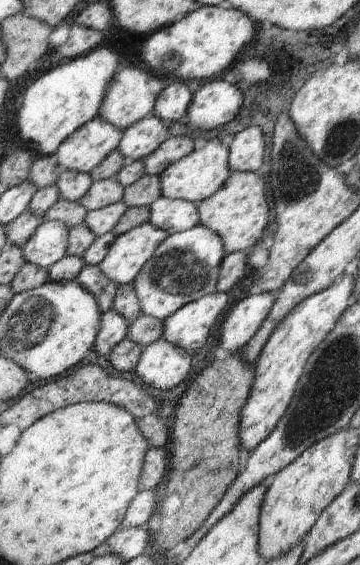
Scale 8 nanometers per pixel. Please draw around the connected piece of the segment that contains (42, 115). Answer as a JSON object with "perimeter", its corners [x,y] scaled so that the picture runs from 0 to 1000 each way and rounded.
{"perimeter":[[[281,80],[219,101],[172,108],[103,136],[64,165],[64,186],[50,198],[53,242],[78,264],[119,274],[147,274],[219,223],[269,207],[308,140],[333,124],[336,112],[314,90]]]}

